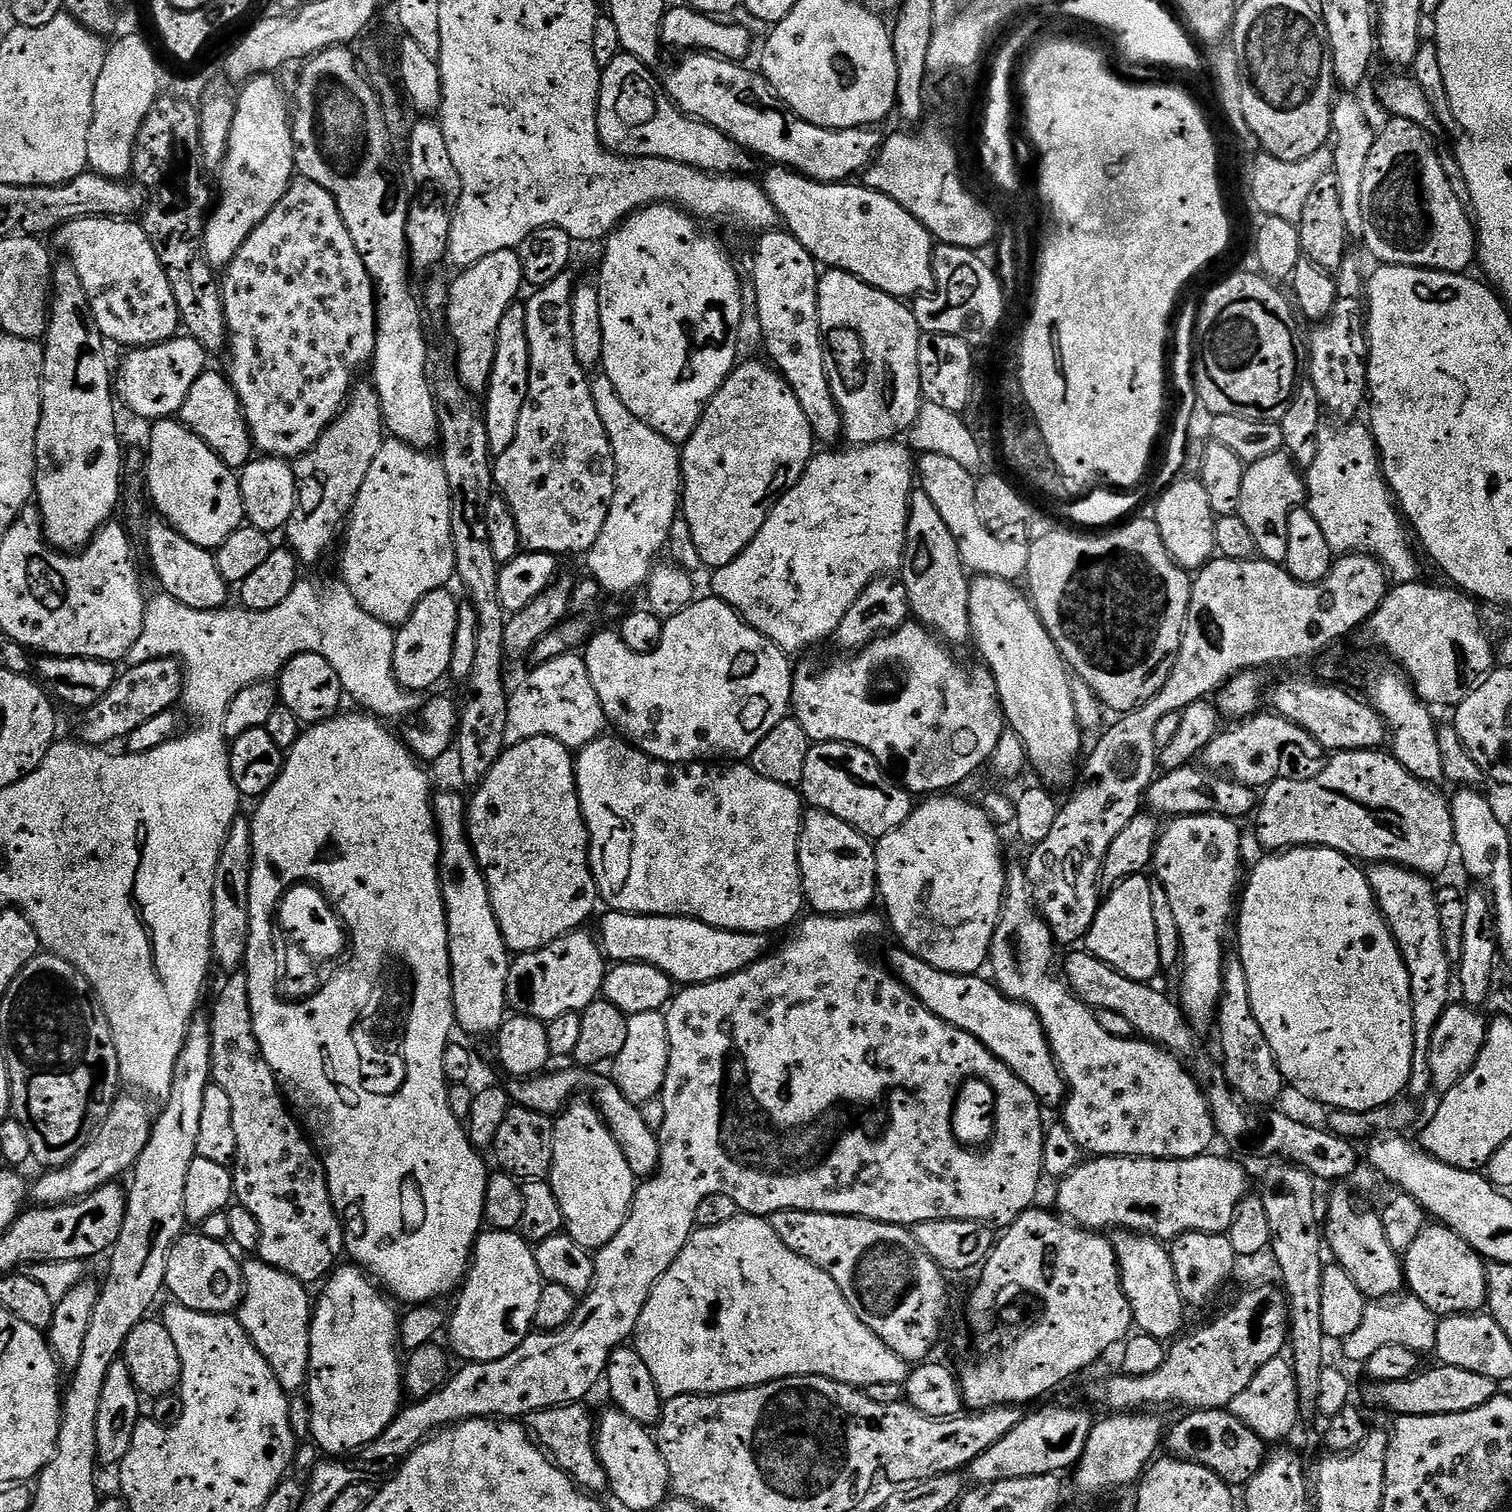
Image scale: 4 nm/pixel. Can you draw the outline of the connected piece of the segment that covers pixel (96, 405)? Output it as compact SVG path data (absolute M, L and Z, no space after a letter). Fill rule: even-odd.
M67 258L61 259L52 269L52 286L50 289L50 307L48 309L48 330L42 337L44 350L44 365L42 366L42 378L40 379L40 421L38 422L38 438L36 439L36 490L34 493L35 503L40 510L40 520L44 523L45 539L53 548L59 548L68 552L83 550L92 541L93 536L113 519L116 507L121 507L122 492L120 496L120 475L126 472L126 456L120 452L120 436L116 433L116 408L117 401L114 399L114 372L108 369L108 352L106 341L98 330L98 322L94 322L94 314L90 310L90 302L86 298L86 290L82 287L82 278L78 278L78 270Z

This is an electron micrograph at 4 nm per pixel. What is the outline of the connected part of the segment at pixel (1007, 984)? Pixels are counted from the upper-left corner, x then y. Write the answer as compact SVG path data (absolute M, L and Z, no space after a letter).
M1023 867L1007 869L1008 886L1004 893L1004 909L1000 912L1000 921L996 927L996 933L992 939L992 950L990 953L990 969L991 975L994 977L994 983L1001 992L1006 993L1011 1000L1017 1000L1020 1004L1028 1004L1038 1014L1044 1033L1048 1035L1048 1045L1052 1048L1052 1053L1056 1056L1056 1063L1060 1066L1060 1074L1064 1078L1066 1085L1066 1099L1062 1105L1062 1123L1068 1127L1070 1134L1074 1134L1074 1140L1078 1142L1080 1148L1097 1156L1147 1156L1149 1160L1185 1160L1186 1158L1194 1158L1195 1156L1203 1156L1209 1151L1208 1148L1212 1144L1212 1140L1217 1139L1216 1127L1212 1125L1212 1114L1208 1099L1204 1096L1204 1089L1197 1077L1177 1057L1172 1053L1164 1051L1158 1044L1151 1043L1143 1038L1114 1038L1114 1034L1106 1034L1106 1030L1102 1030L1102 1026L1098 1026L1098 1018L1095 1011L1089 1008L1072 993L1071 988L1058 975L1058 956L1056 960L1056 951L1058 945L1056 939L1052 936L1050 926L1040 916L1040 911L1036 908L1036 903L1032 897L1032 891L1028 885L1028 874Z

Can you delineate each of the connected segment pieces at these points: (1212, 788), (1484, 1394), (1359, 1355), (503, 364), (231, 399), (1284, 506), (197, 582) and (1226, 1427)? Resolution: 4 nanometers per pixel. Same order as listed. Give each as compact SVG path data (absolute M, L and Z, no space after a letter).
M1189 766L1157 775L1148 788L1146 804L1153 813L1165 812L1165 817L1168 818L1210 815L1241 818L1240 816L1253 815L1258 796L1253 789L1230 775L1203 766Z
M1440 1364L1429 1372L1421 1371L1404 1381L1373 1383L1372 1400L1401 1416L1437 1416L1438 1414L1462 1414L1466 1410L1478 1410L1498 1395L1497 1381L1486 1378L1486 1374L1474 1374L1458 1366Z
M1411 1294L1405 1297L1393 1302L1372 1302L1365 1307L1361 1325L1342 1344L1348 1359L1364 1364L1377 1350L1388 1345L1406 1346L1419 1354L1435 1351L1439 1317L1418 1297Z
M517 302L506 310L502 326L498 326L494 366L482 400L486 434L490 438L493 457L501 456L510 447L510 442L514 442L514 433L518 431L518 417L522 415L522 406L526 406L526 394L529 390L530 350L526 342L526 314L524 304Z
M204 371L198 382L190 386L190 394L186 394L186 402L182 402L178 419L194 434L198 434L198 438L202 438L206 446L210 446L210 450L214 450L214 454L222 458L227 468L239 470L254 458L252 435L231 379L223 371L212 371Z
M1281 450L1247 465L1242 478L1242 502L1238 515L1254 537L1259 559L1283 565L1290 546L1290 514L1306 500L1306 476L1299 464Z
M152 514L144 528L148 546L148 560L160 579L163 595L172 596L178 602L194 610L219 610L229 603L230 586L218 570L215 555L209 549L190 542L177 528L167 523L163 516Z
M1201 1408L1187 1413L1185 1420L1180 1420L1176 1425L1169 1427L1166 1432L1166 1448L1169 1448L1171 1455L1177 1460L1189 1460L1198 1466L1206 1466L1218 1478L1222 1478L1229 1486L1247 1485L1255 1474L1264 1465L1266 1459L1266 1442L1258 1434L1246 1426L1243 1422L1232 1415L1231 1411L1222 1408Z

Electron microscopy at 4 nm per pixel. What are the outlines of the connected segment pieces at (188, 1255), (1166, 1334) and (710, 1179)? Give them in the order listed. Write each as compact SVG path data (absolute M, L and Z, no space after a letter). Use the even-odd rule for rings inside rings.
M200 1230L185 1231L166 1258L164 1286L167 1295L190 1310L213 1316L235 1313L244 1299L244 1269L235 1255L237 1253L223 1240L208 1238Z
M1127 1230L1117 1231L1115 1235L1111 1242L1120 1263L1123 1290L1130 1302L1135 1327L1143 1335L1165 1342L1175 1339L1184 1330L1186 1305L1178 1290L1171 1251L1154 1236Z
M855 912L852 916L805 915L787 933L788 941L777 952L776 949L769 951L764 959L754 962L741 972L735 972L721 980L681 987L673 995L664 1017L670 1042L670 1058L664 1079L664 1091L658 1097L664 1104L664 1121L658 1133L660 1166L656 1175L647 1177L637 1187L636 1197L632 1199L632 1208L628 1212L626 1222L622 1222L622 1230L618 1230L618 1234L614 1234L614 1238L610 1238L610 1242L603 1244L595 1253L596 1273L592 1289L577 1303L574 1318L570 1318L566 1326L556 1328L553 1332L533 1331L524 1339L522 1346L506 1354L506 1358L481 1364L465 1363L461 1372L453 1371L449 1375L439 1392L401 1407L399 1415L394 1418L394 1422L390 1422L388 1429L362 1450L365 1462L376 1468L378 1475L384 1476L383 1478L391 1477L401 1468L411 1452L429 1436L451 1425L461 1424L463 1420L526 1418L532 1412L560 1408L564 1404L581 1403L585 1399L583 1396L590 1395L595 1390L596 1383L599 1380L601 1383L605 1379L610 1354L633 1339L638 1318L642 1318L642 1306L646 1306L658 1278L662 1278L662 1274L666 1274L666 1270L674 1266L678 1254L682 1254L682 1246L686 1246L696 1228L698 1205L702 1203L702 1198L710 1198L710 1194L727 1194L734 1198L741 1213L749 1216L771 1218L775 1212L782 1210L802 1210L861 1216L867 1220L905 1226L935 1220L973 1220L993 1226L1007 1226L1013 1224L1023 1212L1037 1203L1036 1191L1039 1190L1040 1180L1042 1181L1044 1176L1042 1150L1046 1131L1046 1119L1044 1120L1043 1114L1040 1113L1040 1099L1034 1094L1034 1090L1030 1090L1030 1086L1026 1086L1026 1082L1022 1082L1022 1078L1018 1078L1018 1074L1014 1074L1014 1070L1010 1070L1010 1066L1006 1066L997 1056L990 1054L990 1050L986 1050L986 1046L982 1046L978 1038L930 1014L930 1010L926 1010L926 1006L922 1006L922 1002L918 1002L912 991L901 980L897 980L887 967L879 968L874 961L864 957L863 950L856 944L864 944L867 940L886 932L885 917L877 912ZM970 1078L985 1080L996 1095L996 1130L990 1143L983 1150L973 1150L969 1145L963 1144L952 1128L956 1095Z

